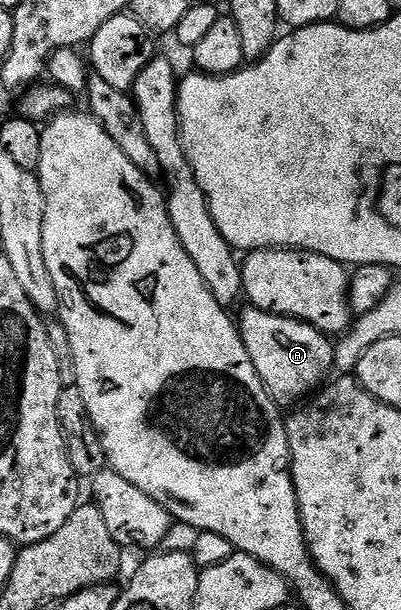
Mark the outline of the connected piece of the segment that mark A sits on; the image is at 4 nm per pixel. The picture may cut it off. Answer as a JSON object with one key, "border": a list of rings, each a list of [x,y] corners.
{"border":[[[250,307],[244,309],[244,313],[237,317],[239,334],[245,343],[245,351],[249,351],[249,359],[253,359],[261,383],[267,388],[267,394],[280,407],[298,406],[332,376],[335,369],[332,338],[309,323],[292,317]]]}

